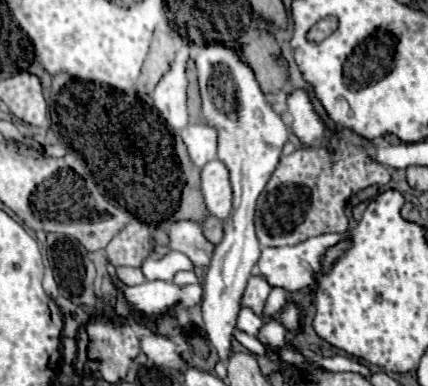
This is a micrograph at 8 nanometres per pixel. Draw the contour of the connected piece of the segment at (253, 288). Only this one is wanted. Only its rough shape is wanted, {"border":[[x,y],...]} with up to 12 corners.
{"border":[[254,272],[248,280],[242,306],[262,316],[270,284]]}

